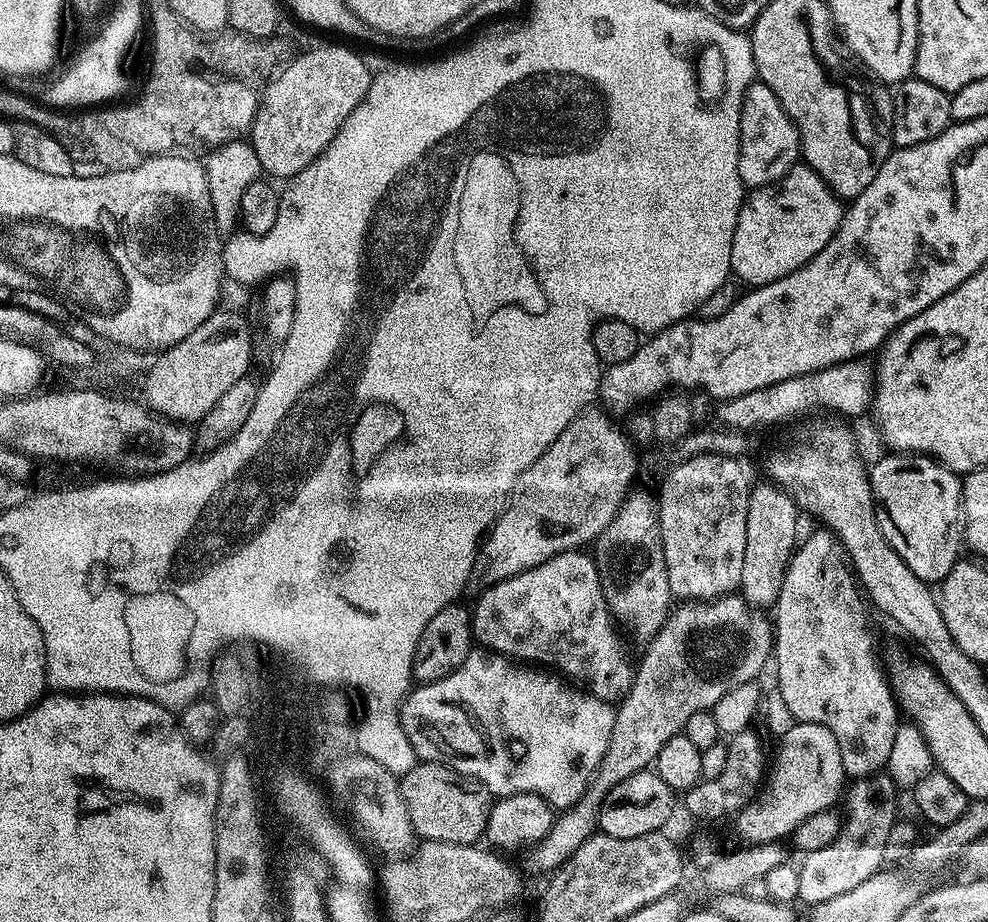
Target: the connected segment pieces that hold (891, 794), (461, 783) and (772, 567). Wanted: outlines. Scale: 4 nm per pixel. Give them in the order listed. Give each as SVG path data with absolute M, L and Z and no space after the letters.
M888 774L861 776L851 781L842 800L848 817L843 817L836 837L828 846L822 846L822 850L807 853L803 857L804 864L799 865L798 890L805 905L838 898L838 894L846 894L854 890L854 886L862 886L866 878L885 867L886 837L890 835L890 826L894 826L898 819L896 794L897 784Z
M418 762L398 780L400 793L410 810L410 822L421 841L476 844L487 833L488 813L494 803L487 788L448 768L445 764Z
M757 483L753 487L748 496L746 555L742 561L742 578L738 589L747 604L761 610L771 609L775 605L782 590L782 578L786 578L788 563L792 561L792 553L798 547L796 515L798 509L795 500L778 483Z

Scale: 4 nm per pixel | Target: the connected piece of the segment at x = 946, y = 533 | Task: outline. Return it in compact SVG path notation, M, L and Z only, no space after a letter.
M888 454L876 465L871 465L872 498L876 502L876 521L890 546L918 574L918 578L929 582L939 582L950 574L961 555L962 548L962 501L964 489L957 473L938 460L923 454Z

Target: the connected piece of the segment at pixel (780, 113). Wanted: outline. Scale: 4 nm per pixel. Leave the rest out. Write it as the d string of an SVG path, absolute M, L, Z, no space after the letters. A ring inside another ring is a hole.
M752 83L744 95L740 115L738 174L745 189L759 190L779 185L790 169L797 167L801 160L800 135L795 122L786 114L782 102L774 90L770 90L770 86Z

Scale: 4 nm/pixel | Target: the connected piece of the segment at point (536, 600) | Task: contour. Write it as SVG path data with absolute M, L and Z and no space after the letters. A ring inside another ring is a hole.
M563 552L483 589L472 608L473 639L494 654L568 674L586 684L591 695L612 704L627 695L634 668L614 626L596 561L582 553Z

